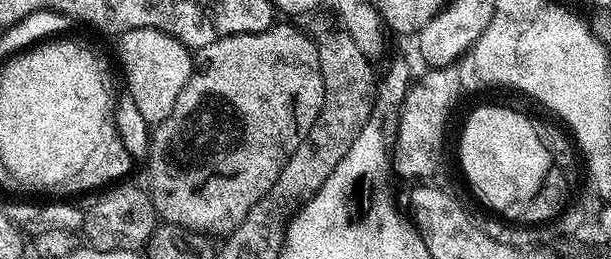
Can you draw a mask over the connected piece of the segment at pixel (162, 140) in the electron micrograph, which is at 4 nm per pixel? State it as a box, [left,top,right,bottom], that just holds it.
[148,22,324,234]

